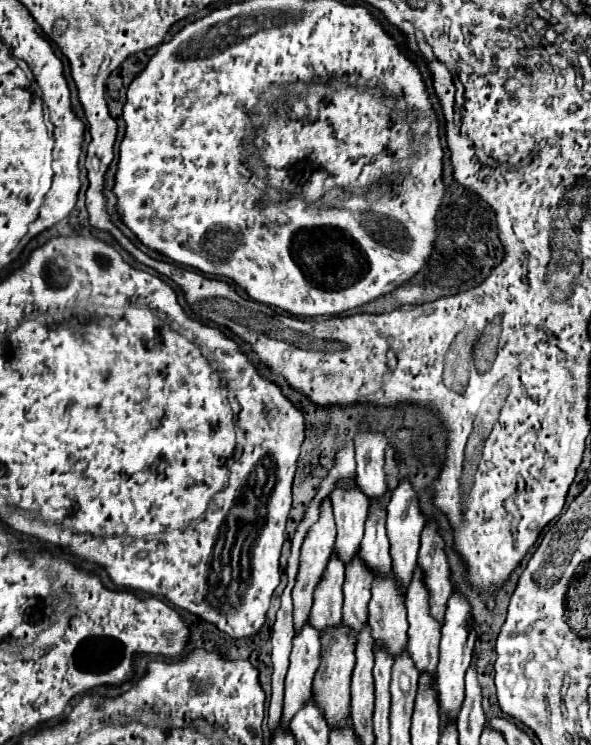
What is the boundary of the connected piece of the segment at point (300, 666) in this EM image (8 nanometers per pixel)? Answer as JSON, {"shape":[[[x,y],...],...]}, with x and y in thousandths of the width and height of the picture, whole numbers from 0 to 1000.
{"shape":[[[523,832],[496,856],[492,894],[482,910],[482,945],[479,945],[479,974],[486,977],[499,956],[526,937],[530,905],[540,894],[540,848],[526,843]]]}

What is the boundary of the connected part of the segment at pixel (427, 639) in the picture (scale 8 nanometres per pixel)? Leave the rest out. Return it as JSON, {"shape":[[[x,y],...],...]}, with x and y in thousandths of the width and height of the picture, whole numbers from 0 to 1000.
{"shape":[[[702,762],[702,773],[689,789],[689,832],[692,832],[692,864],[689,872],[709,902],[736,902],[743,886],[746,838],[729,827],[723,789],[716,784],[716,768]]]}

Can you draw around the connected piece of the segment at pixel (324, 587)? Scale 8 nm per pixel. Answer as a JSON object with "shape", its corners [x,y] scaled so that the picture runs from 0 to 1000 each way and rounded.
{"shape":[[[563,741],[560,752],[553,754],[553,768],[547,768],[540,789],[533,789],[533,805],[526,816],[526,838],[540,848],[547,848],[557,840],[570,840],[577,835],[580,773],[584,773],[584,757]]]}

